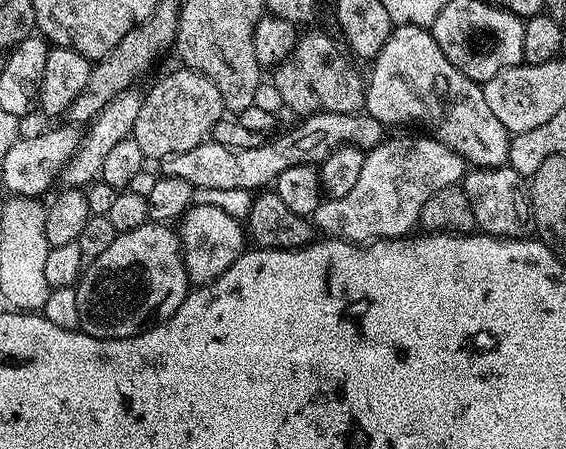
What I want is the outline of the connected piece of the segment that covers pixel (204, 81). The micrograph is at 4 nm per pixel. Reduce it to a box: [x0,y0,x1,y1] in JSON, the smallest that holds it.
[132,66,227,161]

